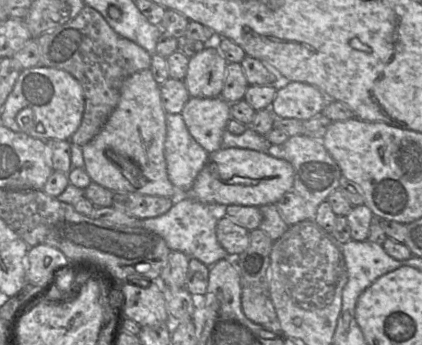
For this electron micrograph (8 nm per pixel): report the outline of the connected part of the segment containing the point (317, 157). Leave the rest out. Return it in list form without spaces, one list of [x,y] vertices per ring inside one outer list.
[[[295,135],[289,137],[282,144],[271,144],[266,152],[275,158],[284,159],[292,165],[294,184],[291,191],[297,192],[306,202],[316,206],[316,208],[341,184],[341,170],[320,139]]]

